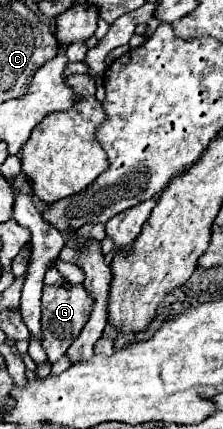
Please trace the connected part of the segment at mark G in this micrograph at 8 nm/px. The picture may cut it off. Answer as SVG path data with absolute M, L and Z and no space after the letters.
M84 285L44 287L44 293L42 293L42 321L40 321L42 335L44 335L42 347L44 347L44 351L46 351L46 355L52 363L56 363L68 351L68 347L76 341L84 323L88 321L90 309L92 309L92 297L84 289Z

